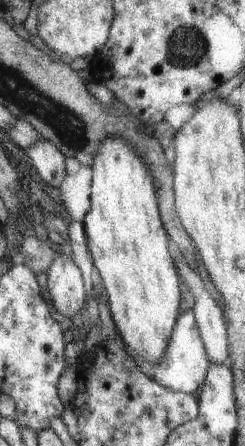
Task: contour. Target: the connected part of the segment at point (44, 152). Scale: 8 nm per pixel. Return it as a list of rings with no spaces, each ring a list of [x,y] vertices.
[[[41,139],[26,152],[30,162],[50,186],[63,186],[70,175],[67,174],[67,157],[58,144],[49,139]]]

